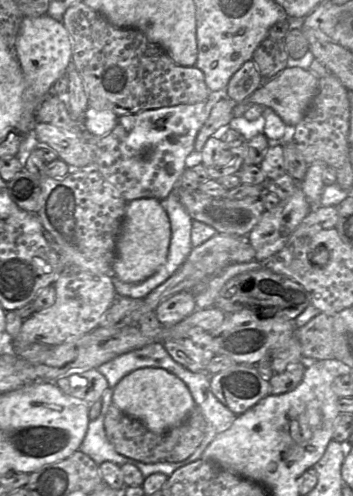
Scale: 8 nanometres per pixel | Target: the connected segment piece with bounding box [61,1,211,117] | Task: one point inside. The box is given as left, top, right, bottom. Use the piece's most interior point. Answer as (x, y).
(123, 71)

